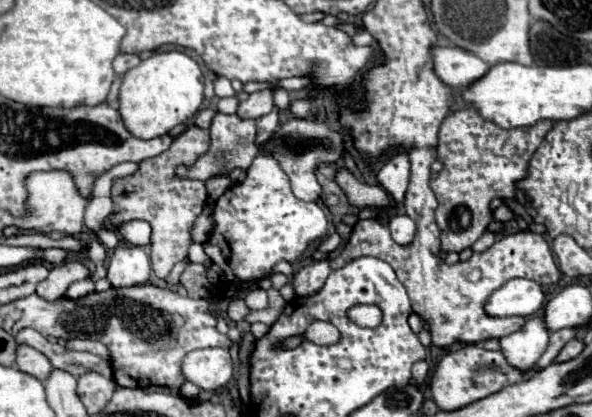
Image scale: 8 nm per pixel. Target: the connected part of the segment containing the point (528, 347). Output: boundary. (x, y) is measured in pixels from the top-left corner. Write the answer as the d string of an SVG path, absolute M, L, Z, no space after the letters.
M530 317L526 319L524 327L510 337L502 337L502 353L506 355L508 363L518 367L520 371L528 371L540 355L548 347L548 337L550 331L544 325L542 317Z

